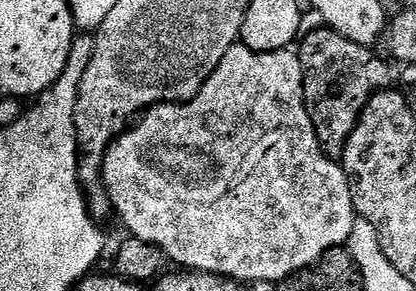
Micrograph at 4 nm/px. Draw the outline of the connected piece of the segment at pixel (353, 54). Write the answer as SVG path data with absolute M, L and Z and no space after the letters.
M320 27L314 33L303 36L298 43L298 54L302 65L304 78L304 104L310 113L310 121L314 125L314 133L318 133L320 148L326 152L328 158L337 161L343 160L344 150L348 144L350 133L354 133L356 123L360 119L362 109L379 91L391 88L394 83L394 71L388 68L387 58L379 59L377 52L371 47L363 47L330 27Z

